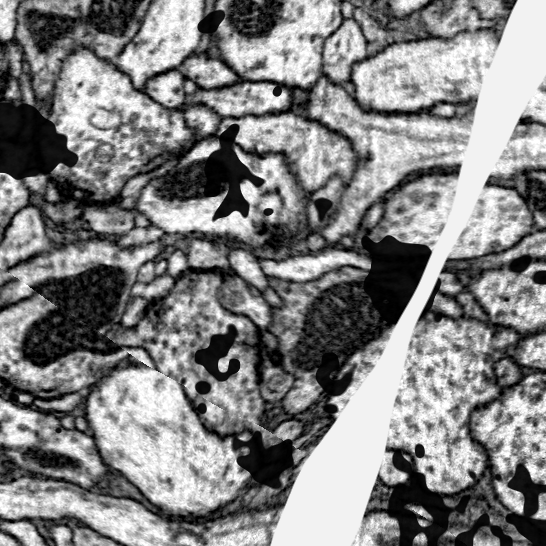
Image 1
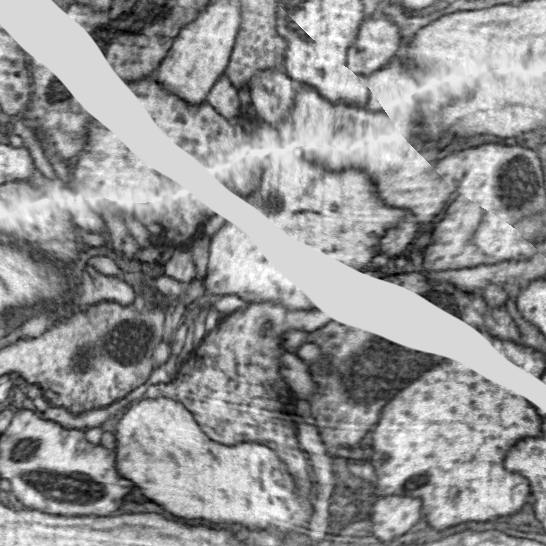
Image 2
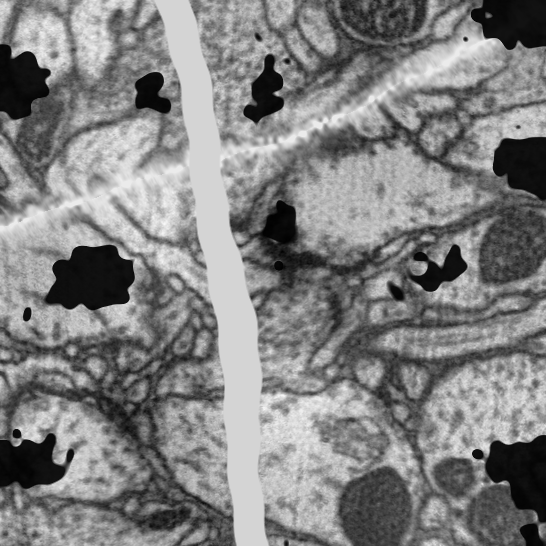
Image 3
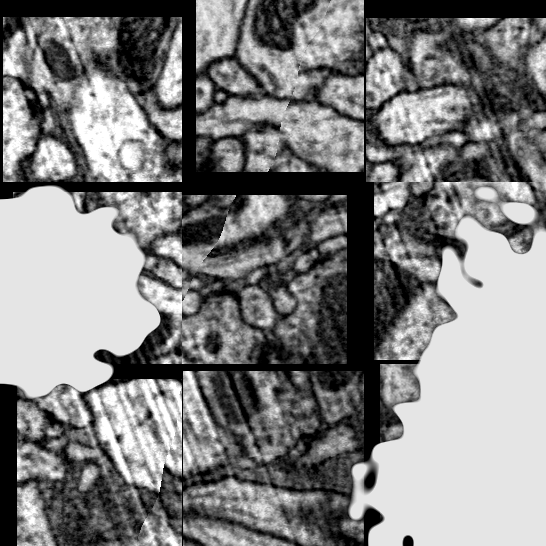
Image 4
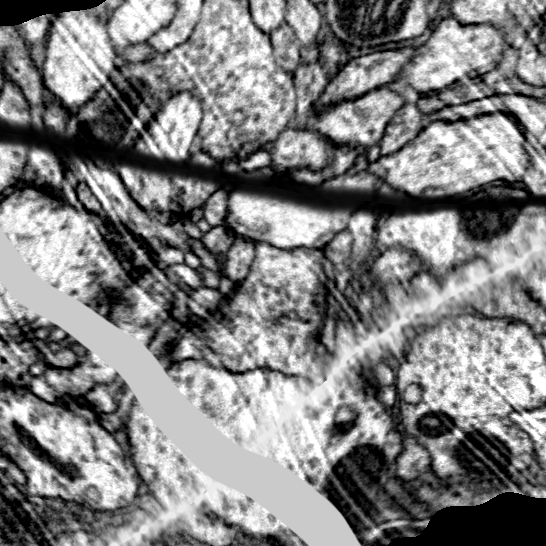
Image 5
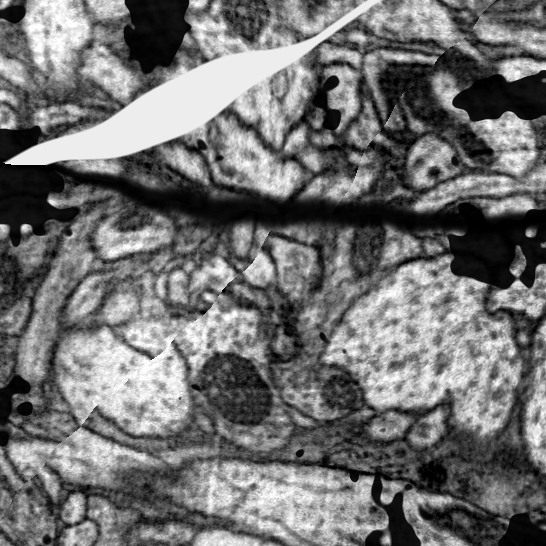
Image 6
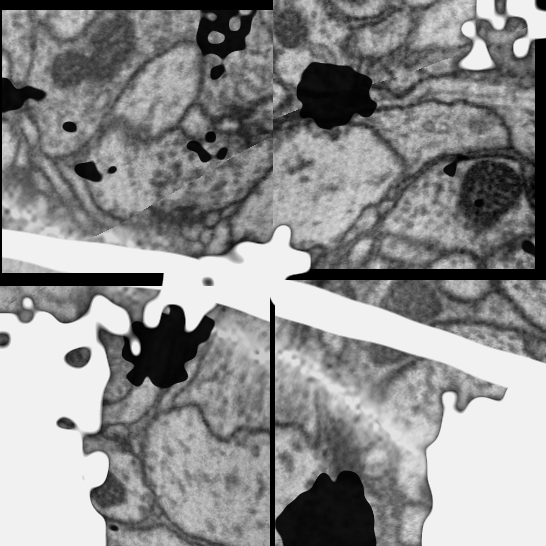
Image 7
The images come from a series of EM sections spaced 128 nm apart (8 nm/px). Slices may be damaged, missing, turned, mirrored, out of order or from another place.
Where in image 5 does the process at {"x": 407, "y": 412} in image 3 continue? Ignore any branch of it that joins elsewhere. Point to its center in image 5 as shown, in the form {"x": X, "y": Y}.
{"x": 384, "y": 375}

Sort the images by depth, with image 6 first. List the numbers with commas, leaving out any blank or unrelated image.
6, 4, 1, 2, 7, 5, 3

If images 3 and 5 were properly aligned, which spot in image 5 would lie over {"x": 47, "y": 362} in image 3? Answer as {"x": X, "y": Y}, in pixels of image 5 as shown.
{"x": 9, "y": 358}

